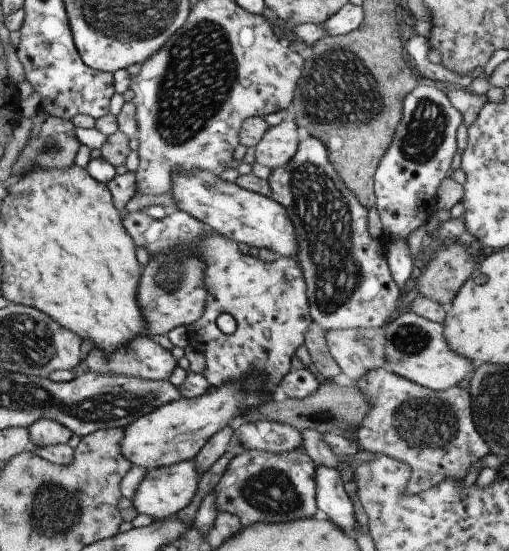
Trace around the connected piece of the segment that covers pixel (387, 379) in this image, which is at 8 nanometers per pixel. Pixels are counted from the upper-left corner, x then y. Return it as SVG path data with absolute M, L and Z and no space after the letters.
M383 367L369 371L365 377L356 382L356 386L367 395L373 403L369 415L363 419L363 425L357 431L357 441L363 450L380 452L395 458L395 461L410 465L410 477L407 480L407 493L425 492L433 485L442 481L462 481L471 467L477 467L480 472L483 466L480 461L489 454L489 447L479 437L471 419L471 403L467 391L453 385L449 389L432 390Z

